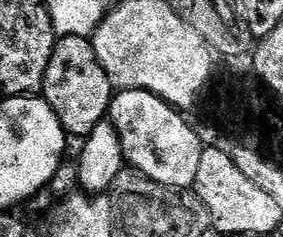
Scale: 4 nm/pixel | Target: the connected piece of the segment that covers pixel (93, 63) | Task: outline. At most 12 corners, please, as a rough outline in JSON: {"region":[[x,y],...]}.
{"region":[[57,39],[42,98],[69,137],[105,123],[114,89],[91,39]]}

